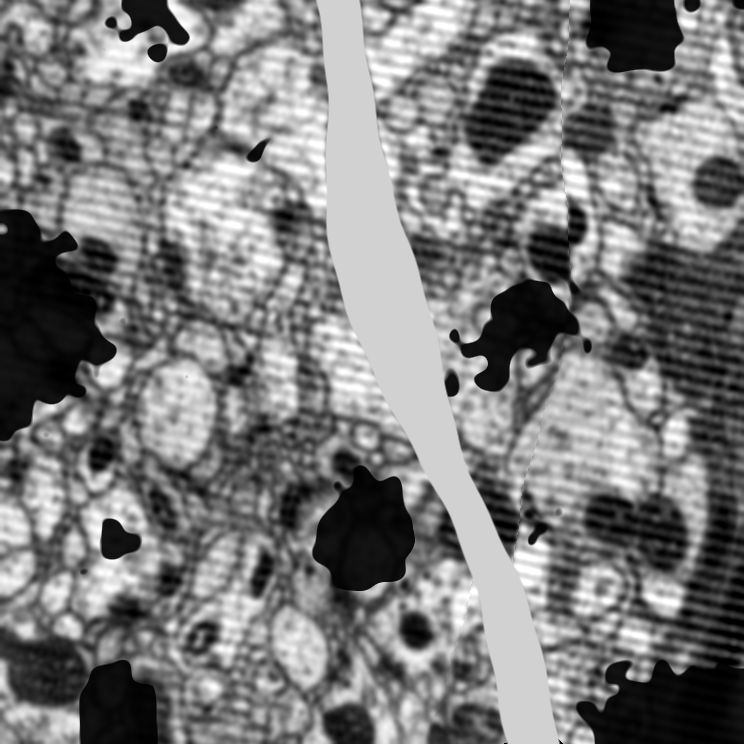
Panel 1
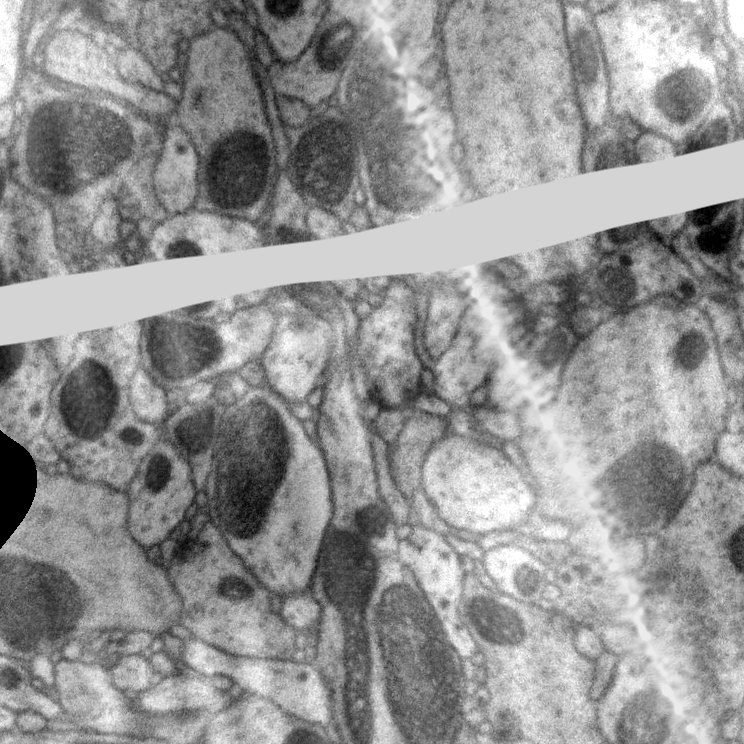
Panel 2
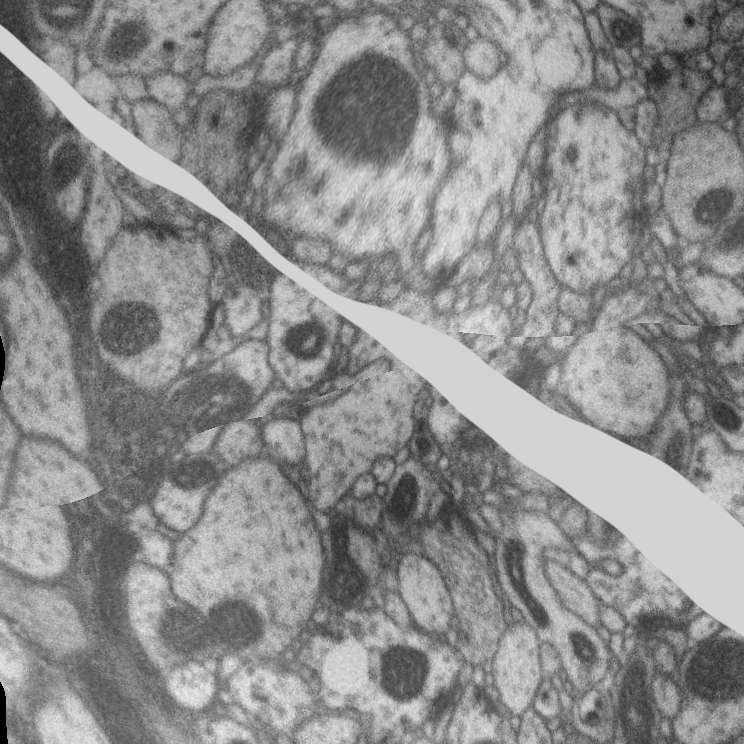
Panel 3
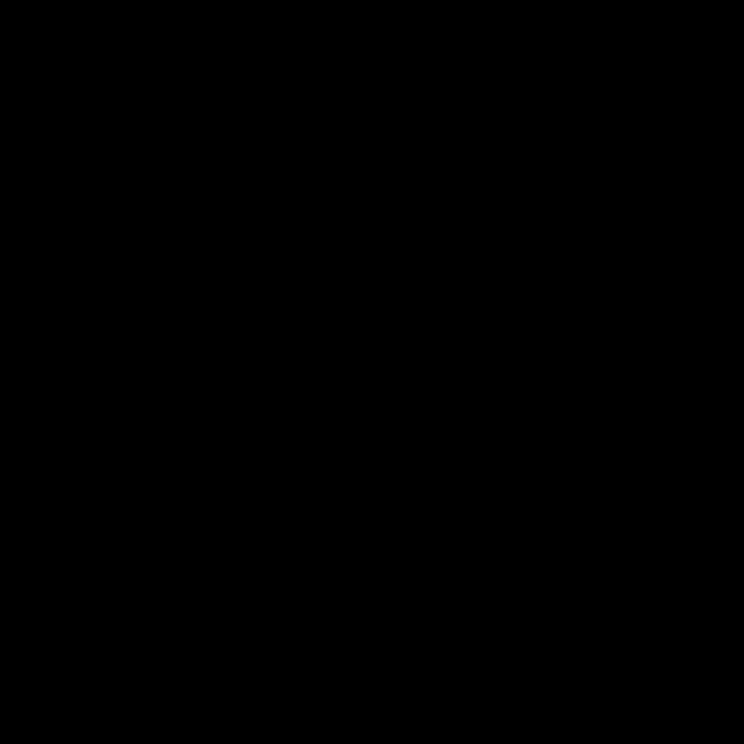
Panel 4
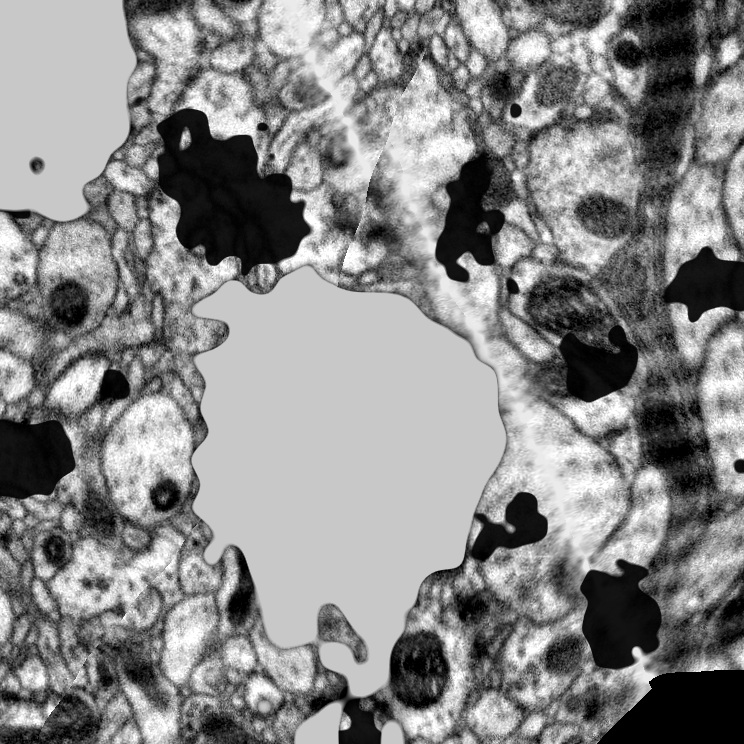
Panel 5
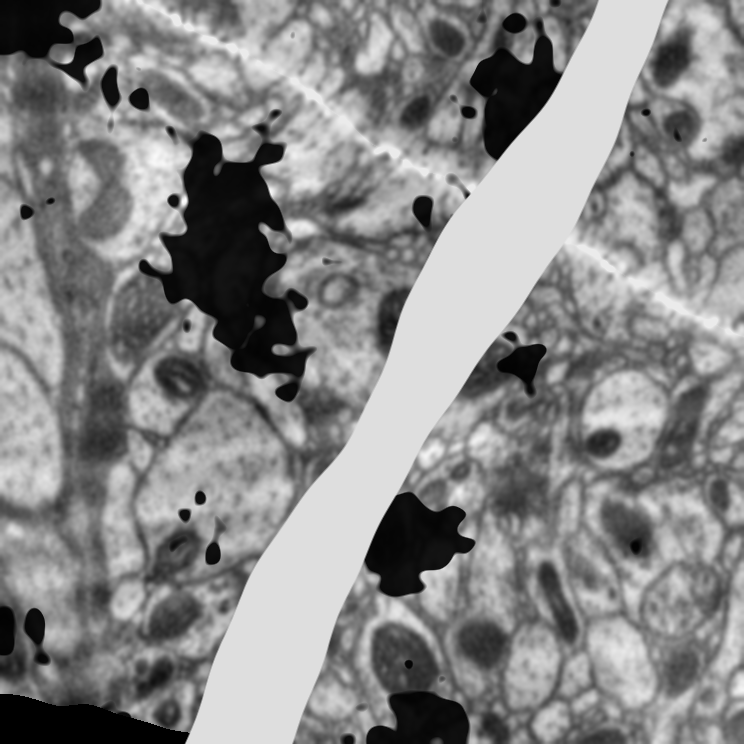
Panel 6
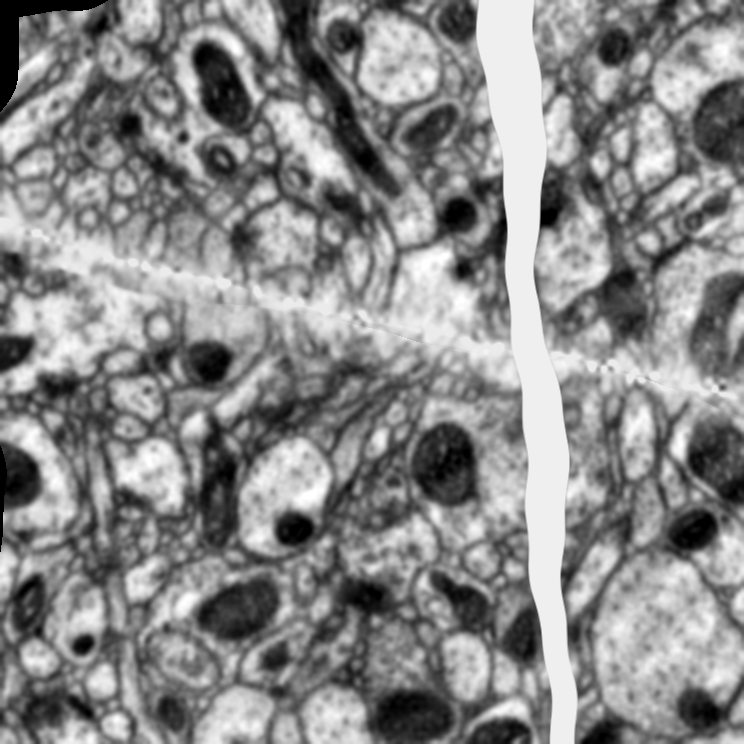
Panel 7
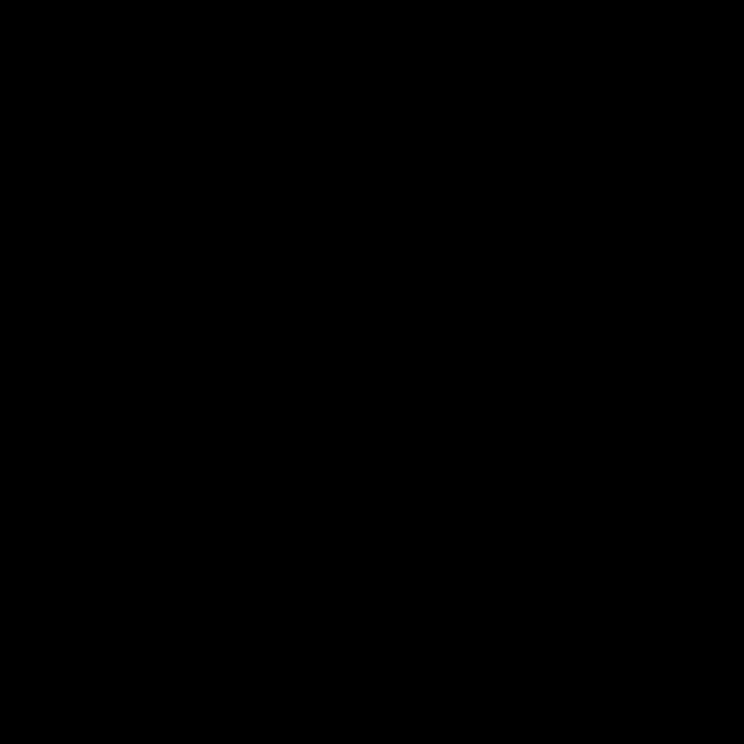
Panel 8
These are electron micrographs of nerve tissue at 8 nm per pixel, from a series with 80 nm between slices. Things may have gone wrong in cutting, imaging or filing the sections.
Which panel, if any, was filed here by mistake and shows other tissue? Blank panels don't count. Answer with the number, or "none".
2

